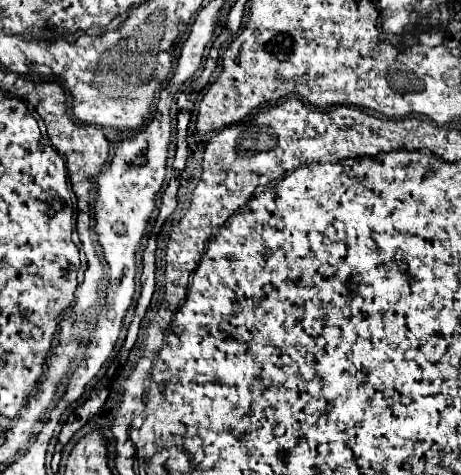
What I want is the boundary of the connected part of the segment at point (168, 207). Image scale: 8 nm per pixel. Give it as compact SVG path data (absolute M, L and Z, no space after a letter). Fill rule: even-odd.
M172 179L162 195L162 207L160 207L160 215L156 219L156 225L162 225L166 221L166 217L176 209L176 191L178 191L178 183L176 183L176 179Z

